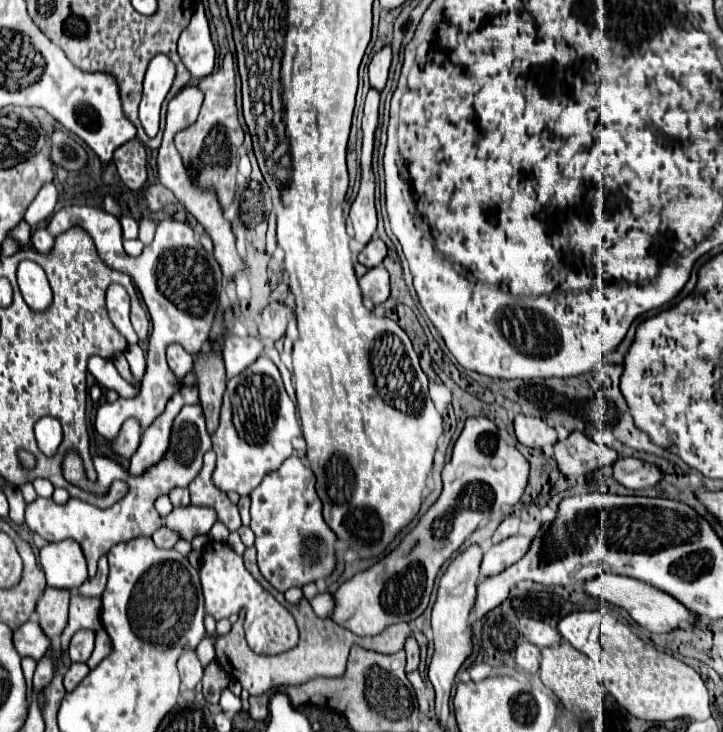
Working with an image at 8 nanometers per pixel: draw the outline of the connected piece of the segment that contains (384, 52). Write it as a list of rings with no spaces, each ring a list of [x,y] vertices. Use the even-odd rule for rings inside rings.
[[[390,45],[382,47],[382,49],[372,57],[372,63],[370,63],[370,67],[368,67],[368,75],[370,75],[370,85],[372,85],[374,89],[378,89],[378,91],[382,91],[384,85],[386,85],[390,61],[392,61]]]

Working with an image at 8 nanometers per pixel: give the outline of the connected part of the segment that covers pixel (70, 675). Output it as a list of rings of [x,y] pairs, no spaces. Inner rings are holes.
[[[72,663],[72,667],[66,671],[64,678],[63,678],[63,684],[65,687],[65,690],[70,693],[70,691],[74,691],[76,689],[76,685],[86,677],[90,673],[90,669],[88,669],[88,665],[78,665],[78,663]]]

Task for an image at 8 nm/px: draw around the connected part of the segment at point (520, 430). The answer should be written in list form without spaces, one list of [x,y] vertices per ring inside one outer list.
[[[522,413],[514,417],[514,431],[518,441],[526,447],[544,447],[556,443],[556,431],[552,427],[548,427],[542,419],[526,417]]]

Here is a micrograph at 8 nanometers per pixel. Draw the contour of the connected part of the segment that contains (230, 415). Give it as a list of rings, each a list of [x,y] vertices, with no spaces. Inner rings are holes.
[[[262,355],[250,369],[228,381],[220,425],[212,435],[218,457],[212,473],[214,487],[222,493],[236,491],[240,497],[250,495],[268,471],[276,471],[294,453],[292,439],[300,435],[296,407],[284,389],[280,371],[266,355]]]

